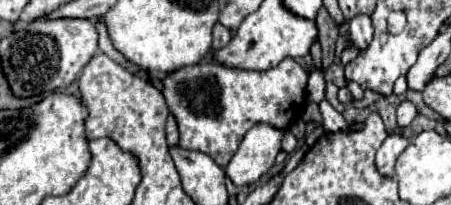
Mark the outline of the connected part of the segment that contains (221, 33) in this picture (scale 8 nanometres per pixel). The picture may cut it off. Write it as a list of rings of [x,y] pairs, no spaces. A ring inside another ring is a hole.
[[[216,23],[214,25],[214,29],[212,29],[212,35],[214,35],[214,49],[218,49],[218,47],[224,47],[230,39],[232,39],[232,33],[224,27],[224,25],[220,25],[220,23]]]

